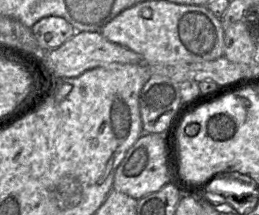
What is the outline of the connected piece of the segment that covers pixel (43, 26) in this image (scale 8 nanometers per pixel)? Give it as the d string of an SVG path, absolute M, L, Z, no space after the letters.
M58 16L44 17L37 21L31 29L42 51L61 46L75 34L73 26Z

